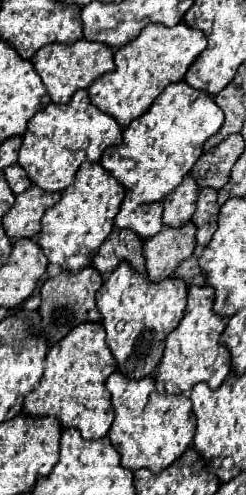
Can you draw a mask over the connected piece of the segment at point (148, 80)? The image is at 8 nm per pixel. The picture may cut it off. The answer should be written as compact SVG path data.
M180 21L174 27L164 27L158 23L150 23L142 29L142 33L116 49L114 63L116 71L98 77L90 87L90 101L104 113L112 115L122 127L128 127L130 121L138 119L142 113L150 109L154 99L162 93L168 83L182 81L190 63L206 49L206 37L202 31L188 27Z

